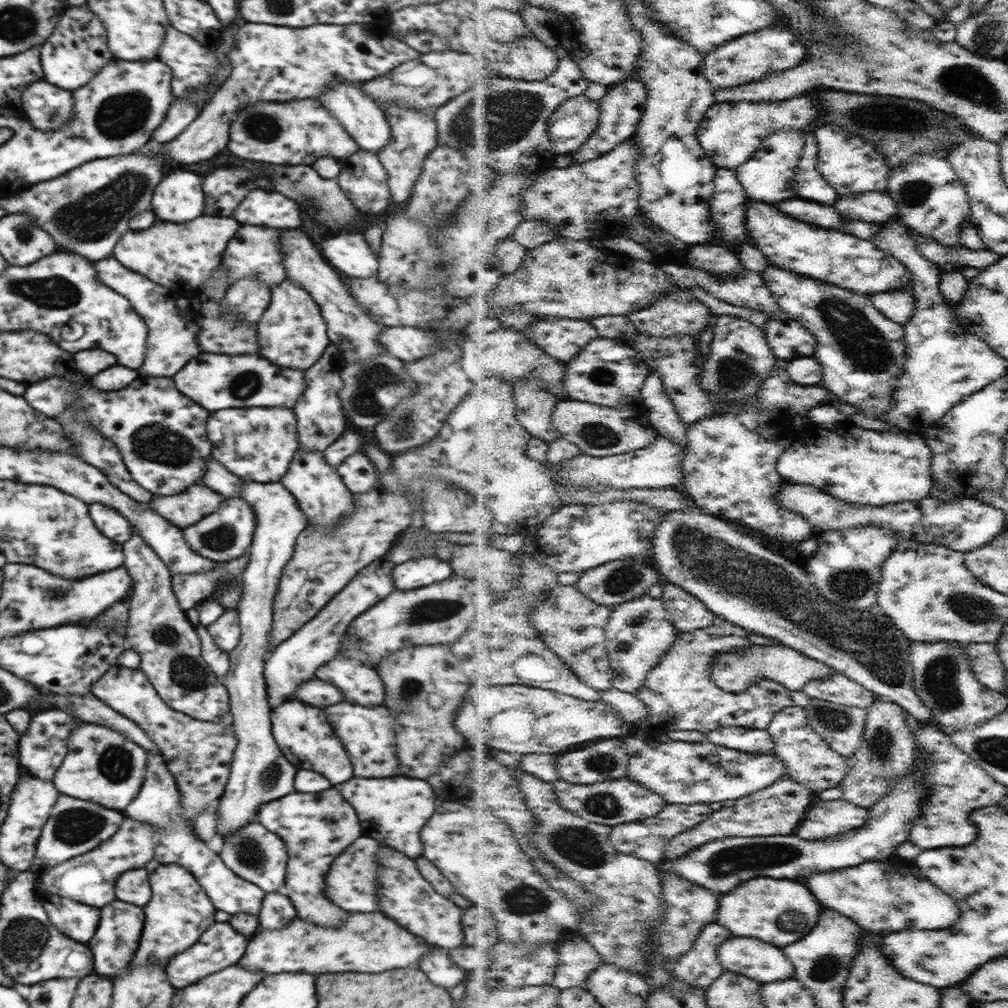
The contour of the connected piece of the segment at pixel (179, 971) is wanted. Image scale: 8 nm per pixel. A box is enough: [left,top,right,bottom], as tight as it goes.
[165,924,248,989]

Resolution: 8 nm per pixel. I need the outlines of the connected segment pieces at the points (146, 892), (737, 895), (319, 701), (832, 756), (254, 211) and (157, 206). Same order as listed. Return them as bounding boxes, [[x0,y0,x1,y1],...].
[[116,870,150,906],[718,878,826,949],[293,676,343,707],[769,705,853,794],[232,190,302,228],[151,172,203,223]]

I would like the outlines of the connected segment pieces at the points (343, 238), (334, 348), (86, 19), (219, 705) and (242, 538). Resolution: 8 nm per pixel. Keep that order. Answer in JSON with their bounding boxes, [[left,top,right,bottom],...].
[[320,230,380,278],[292,343,347,452],[41,2,116,92],[122,529,232,728],[183,496,257,563]]

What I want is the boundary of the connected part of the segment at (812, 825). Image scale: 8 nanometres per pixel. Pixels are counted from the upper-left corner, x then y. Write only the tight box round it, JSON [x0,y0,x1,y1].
[796,800,871,840]

